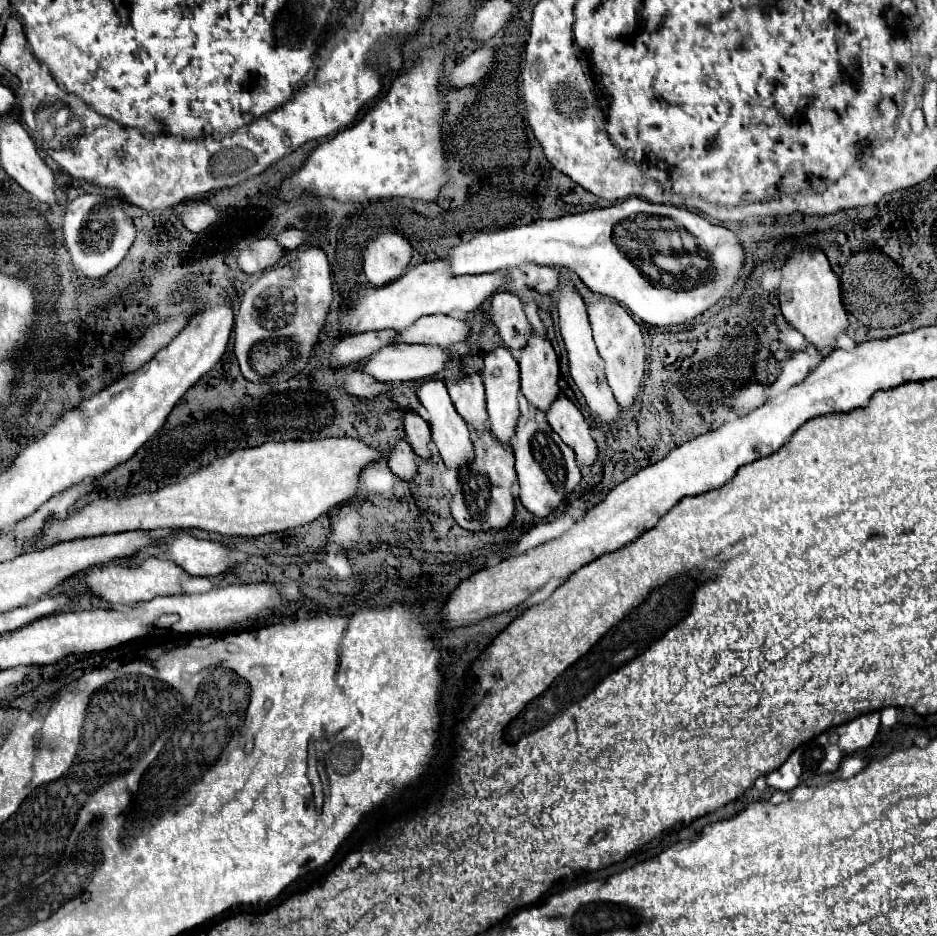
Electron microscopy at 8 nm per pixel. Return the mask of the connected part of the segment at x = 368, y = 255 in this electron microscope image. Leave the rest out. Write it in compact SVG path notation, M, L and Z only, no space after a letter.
M388 231L370 241L370 245L366 247L364 273L374 287L388 285L388 281L394 281L396 277L406 273L410 259L410 243L402 235Z

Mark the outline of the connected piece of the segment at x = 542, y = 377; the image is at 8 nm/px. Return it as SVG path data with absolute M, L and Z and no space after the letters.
M532 333L520 359L522 395L532 407L546 413L548 405L552 405L552 401L560 393L558 379L560 379L558 357L550 341L540 337L538 333Z

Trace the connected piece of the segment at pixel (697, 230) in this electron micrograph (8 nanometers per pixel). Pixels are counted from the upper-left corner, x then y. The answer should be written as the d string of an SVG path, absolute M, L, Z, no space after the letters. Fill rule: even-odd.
M628 197L626 201L606 209L590 209L584 213L564 215L558 219L538 219L530 225L498 229L494 233L482 233L468 243L452 247L446 253L446 259L450 261L450 267L456 275L480 275L500 269L514 269L522 265L520 269L528 271L528 287L542 295L554 293L560 285L560 275L552 267L566 267L576 271L576 275L592 293L616 299L620 305L628 307L642 321L664 327L664 325L686 323L708 311L712 305L716 305L738 281L740 267L744 265L744 249L736 233L708 223L704 217L688 209L678 209L674 205L656 205L638 197ZM636 215L676 217L676 221L680 221L684 229L696 237L698 255L702 253L704 259L700 265L702 281L700 277L698 281L694 281L692 277L684 275L678 277L678 289L674 289L670 285L660 285L660 283L656 285L646 275L642 275L642 271L630 261L626 251L622 251L622 247L616 245L616 227L630 225L630 217Z

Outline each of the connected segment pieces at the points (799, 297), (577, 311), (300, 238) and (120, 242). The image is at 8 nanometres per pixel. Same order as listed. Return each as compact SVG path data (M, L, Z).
M794 251L782 267L782 283L778 289L782 315L812 343L824 357L836 349L836 339L848 329L848 315L840 297L840 281L832 273L822 251Z
M568 285L564 289L560 289L560 299L558 299L558 315L560 315L560 335L564 341L564 347L568 351L568 363L570 363L570 377L574 379L576 387L580 389L590 413L600 421L600 423L614 423L620 415L620 407L612 395L612 389L606 381L604 375L604 361L596 351L594 339L592 339L592 331L590 331L590 323L588 323L588 315L586 315L586 307L582 297L578 295L578 291Z
M284 229L280 235L274 237L284 249L296 249L300 245L306 243L308 239L308 233L306 231L300 231L300 229Z
M84 193L78 195L66 209L64 215L64 241L70 251L74 267L86 277L100 279L112 271L128 253L136 229L132 219L122 211L122 199L106 193Z

